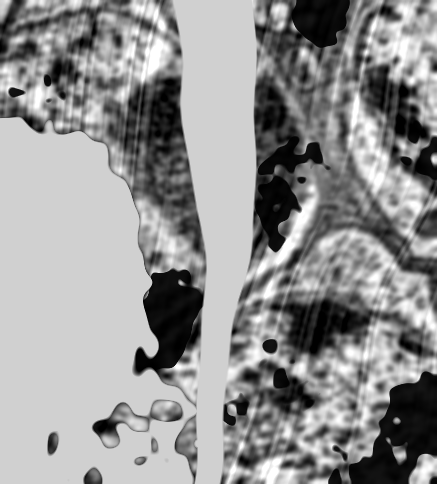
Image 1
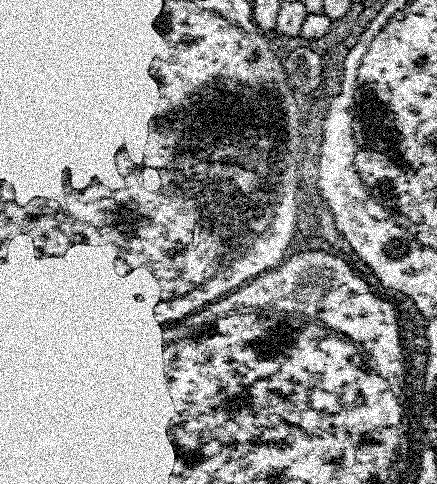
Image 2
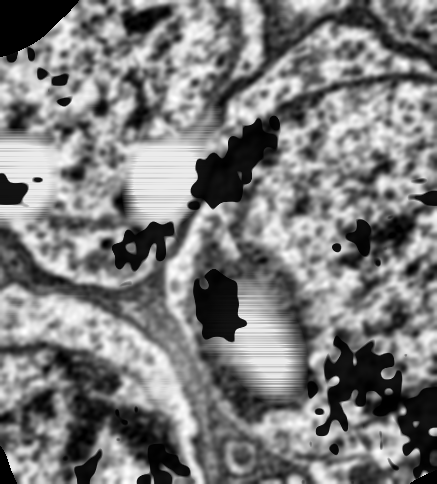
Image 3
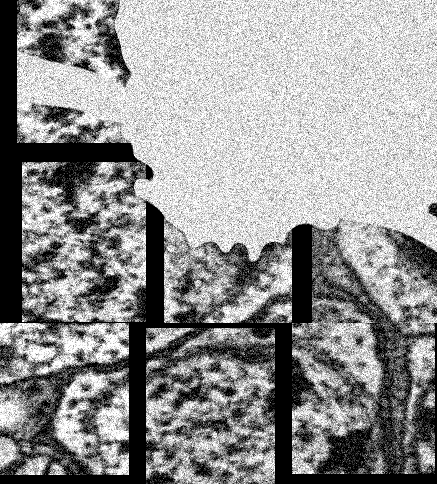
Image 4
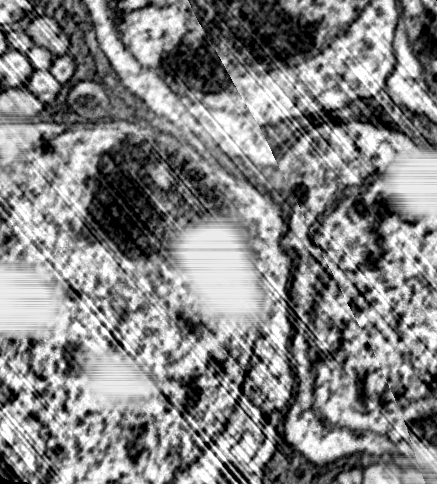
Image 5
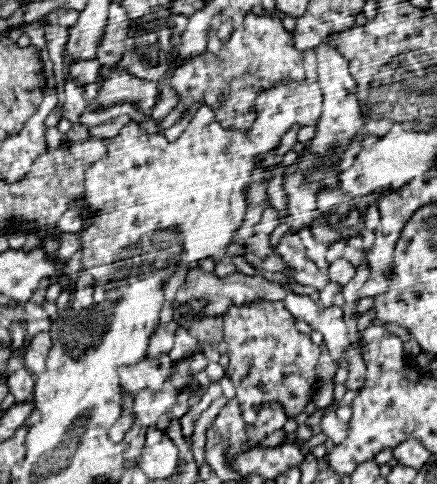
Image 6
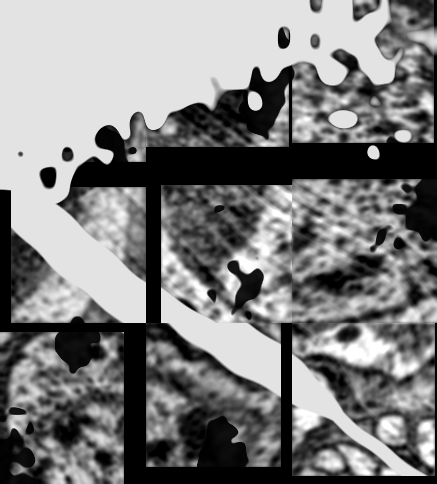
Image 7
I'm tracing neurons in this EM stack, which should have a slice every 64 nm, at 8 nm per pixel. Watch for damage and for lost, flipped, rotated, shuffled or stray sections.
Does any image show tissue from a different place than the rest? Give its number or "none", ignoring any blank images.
6

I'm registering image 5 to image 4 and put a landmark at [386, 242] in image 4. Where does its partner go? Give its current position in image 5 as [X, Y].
[261, 76]

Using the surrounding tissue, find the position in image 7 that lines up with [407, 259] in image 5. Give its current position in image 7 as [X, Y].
[96, 483]

